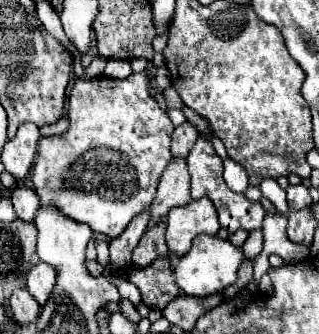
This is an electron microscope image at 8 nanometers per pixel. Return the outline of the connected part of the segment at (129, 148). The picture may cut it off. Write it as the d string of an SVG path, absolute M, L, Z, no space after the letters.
M66 43L74 57L74 87L68 105L68 131L42 137L32 183L40 205L54 205L66 217L86 223L92 231L116 239L126 225L150 207L158 181L170 155L174 125L166 111L150 95L150 75L132 73L126 79L88 79L74 45Z

